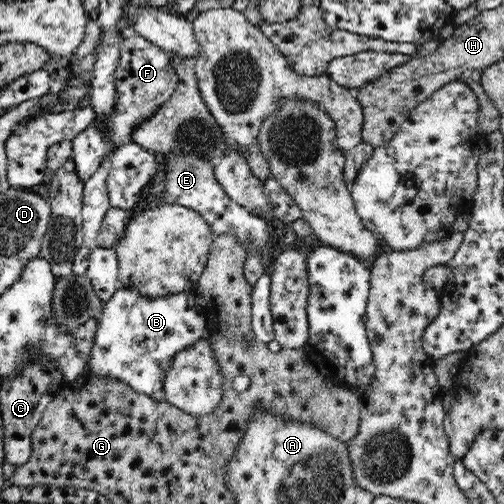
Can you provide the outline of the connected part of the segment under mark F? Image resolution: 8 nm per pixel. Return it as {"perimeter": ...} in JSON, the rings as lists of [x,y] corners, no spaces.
{"perimeter":[[[133,33],[126,36],[122,45],[120,64],[117,69],[117,88],[120,100],[118,100],[116,112],[106,122],[94,120],[72,142],[72,161],[76,176],[82,183],[96,172],[104,156],[112,156],[114,150],[121,146],[122,139],[132,138],[132,129],[137,127],[144,117],[150,116],[161,104],[164,104],[165,100],[168,100],[178,82],[178,77],[169,64],[169,54],[164,50]]]}

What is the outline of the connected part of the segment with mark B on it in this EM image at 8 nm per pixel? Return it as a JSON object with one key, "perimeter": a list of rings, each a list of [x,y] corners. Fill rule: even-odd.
{"perimeter":[[[94,248],[85,274],[104,302],[92,356],[85,356],[86,370],[96,375],[118,377],[146,397],[166,401],[164,379],[173,356],[194,341],[210,338],[216,331],[217,316],[206,297],[196,289],[152,297],[132,286],[120,288],[118,255],[114,248]]]}

